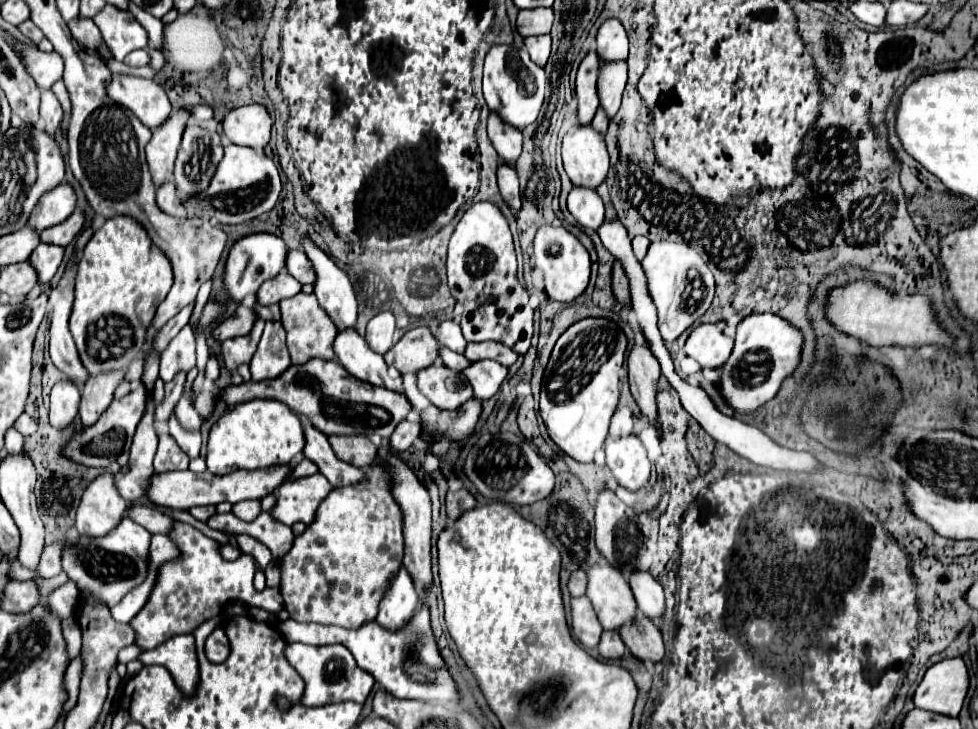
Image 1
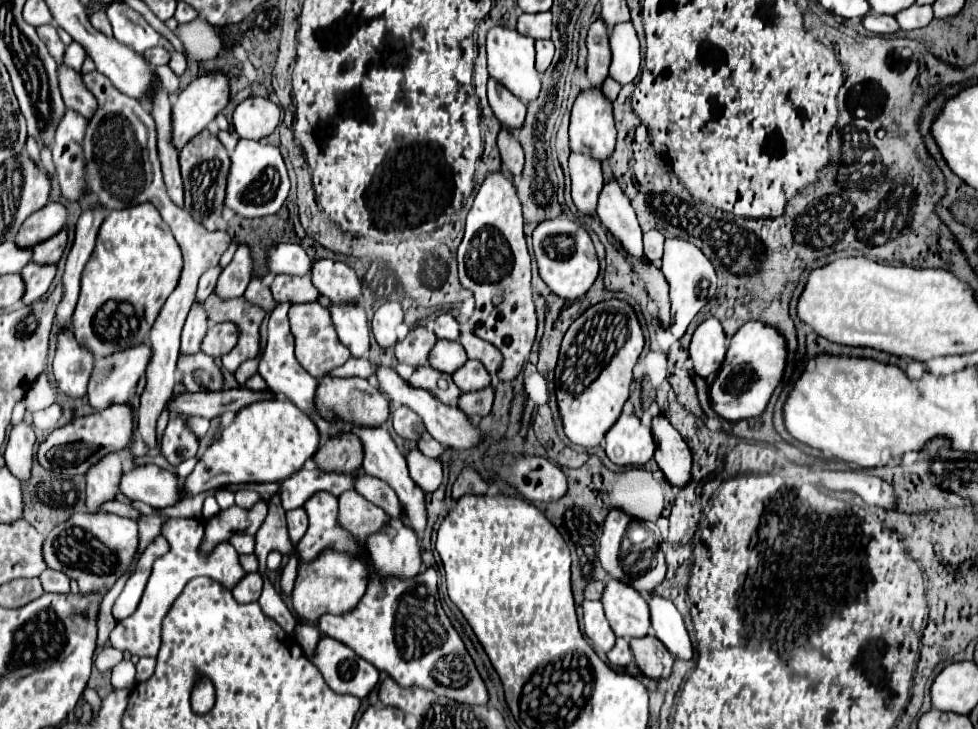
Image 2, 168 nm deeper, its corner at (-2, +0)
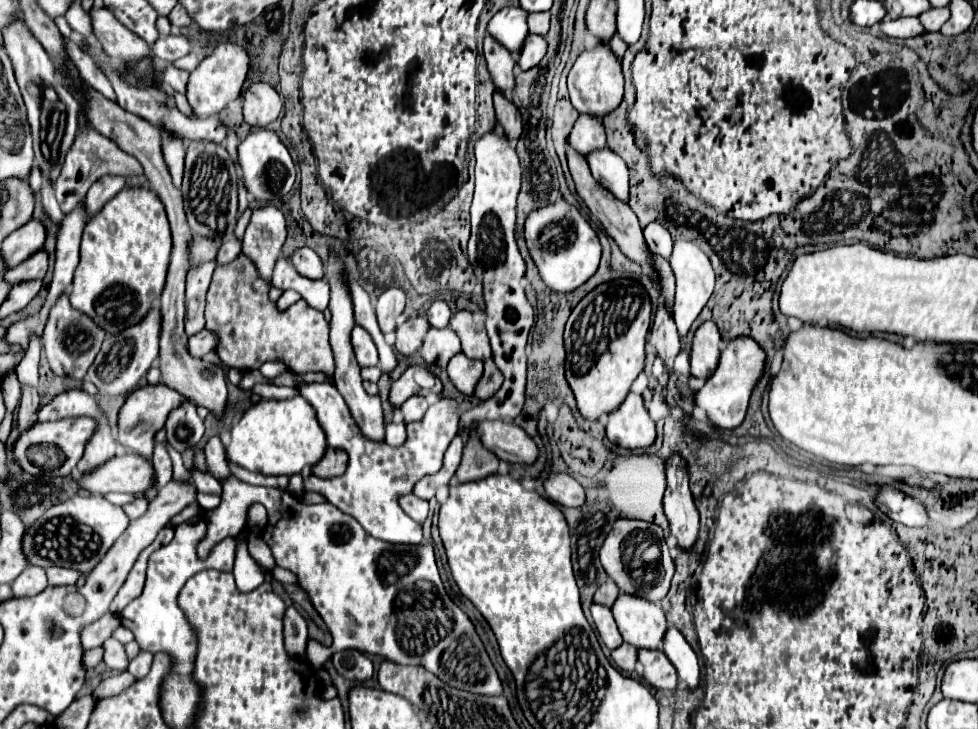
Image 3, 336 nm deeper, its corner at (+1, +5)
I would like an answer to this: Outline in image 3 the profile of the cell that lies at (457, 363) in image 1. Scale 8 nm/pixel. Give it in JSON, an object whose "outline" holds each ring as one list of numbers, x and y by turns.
{"outline":[[430,328,424,344,420,348,420,356,424,358,424,362,428,366,438,366,442,370,446,370,448,360,460,352,460,340,456,336,456,332,452,332,450,328]]}

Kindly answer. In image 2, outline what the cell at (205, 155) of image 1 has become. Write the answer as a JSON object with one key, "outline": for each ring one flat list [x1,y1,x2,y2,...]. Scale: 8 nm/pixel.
{"outline":[[203,129,181,149,179,165,181,165,183,187,185,187,185,209,201,225,205,225,207,229,215,229,215,221,221,217,223,211,223,193,229,173,229,155,225,147,221,145,221,141,213,131]]}

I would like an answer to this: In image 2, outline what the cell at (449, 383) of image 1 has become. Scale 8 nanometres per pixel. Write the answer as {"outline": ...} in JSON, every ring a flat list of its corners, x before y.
{"outline":[[431,365,415,369,415,373,409,379,409,385,427,389,429,393,433,393,439,401,443,401,447,405,451,405,451,401,459,399,459,395,461,395,461,389,453,383,451,375,441,373,437,369,433,369]]}

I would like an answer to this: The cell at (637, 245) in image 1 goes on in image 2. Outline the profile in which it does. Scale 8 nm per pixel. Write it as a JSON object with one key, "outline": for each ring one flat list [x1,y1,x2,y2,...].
{"outline":[[647,231,647,233,643,233,645,255,647,255,647,259,655,267,659,267,659,261,661,261,661,255,663,255,663,241,665,241,665,237,659,231]]}

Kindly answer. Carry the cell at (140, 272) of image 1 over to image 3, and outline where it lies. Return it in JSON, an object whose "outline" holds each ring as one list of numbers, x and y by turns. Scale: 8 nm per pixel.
{"outline":[[144,186,124,188,120,194,116,194,116,198,106,202,102,210,96,212,84,228,80,264,74,272,74,284,70,294,72,306,92,316,92,320,96,320,96,324,100,324,100,328,104,328,110,334,116,334,132,324,138,324,150,310,154,298,162,294,170,250,172,250,170,226,168,226,164,204,158,200,156,192]]}

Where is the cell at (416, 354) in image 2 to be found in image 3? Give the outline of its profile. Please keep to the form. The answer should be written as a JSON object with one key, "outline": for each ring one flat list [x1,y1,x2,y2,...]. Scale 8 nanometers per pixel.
{"outline":[[424,316,408,318,404,324,400,324,396,328,396,350,404,356,418,352,428,328,430,328,430,324]]}

